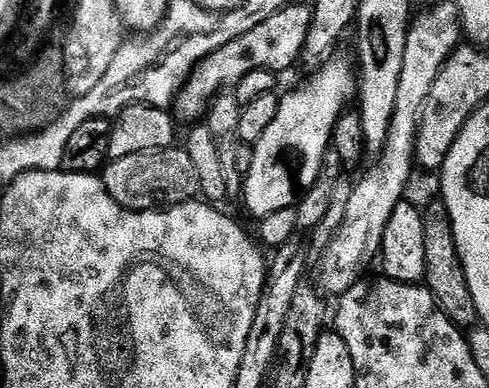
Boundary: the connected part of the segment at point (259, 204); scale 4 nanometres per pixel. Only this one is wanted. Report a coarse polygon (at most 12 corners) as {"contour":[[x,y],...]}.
{"contour":[[333,57],[279,101],[241,202],[255,221],[317,181],[357,75]]}

